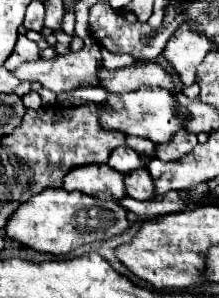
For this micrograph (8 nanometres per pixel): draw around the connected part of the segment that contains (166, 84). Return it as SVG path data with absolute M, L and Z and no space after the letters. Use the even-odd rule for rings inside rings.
M139 62L131 64L121 70L105 70L103 72L103 88L109 92L133 92L139 88L167 88L175 90L173 74L169 74L161 64L157 62Z

